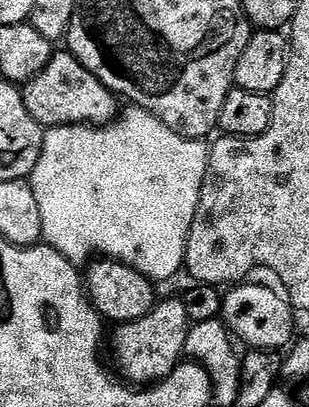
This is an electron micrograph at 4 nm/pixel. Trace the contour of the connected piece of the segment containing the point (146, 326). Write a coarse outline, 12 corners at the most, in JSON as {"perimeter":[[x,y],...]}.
{"perimeter":[[179,297],[111,335],[115,369],[144,388],[185,357],[190,323]]}

